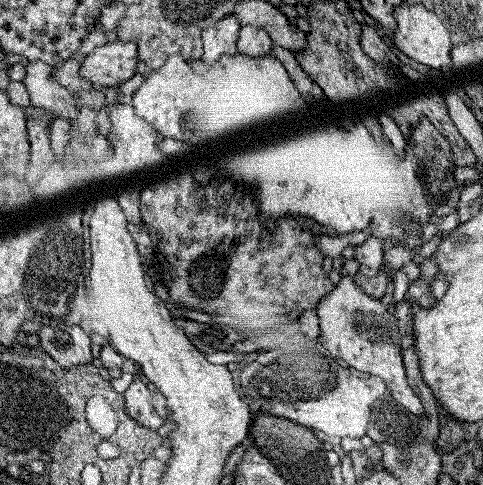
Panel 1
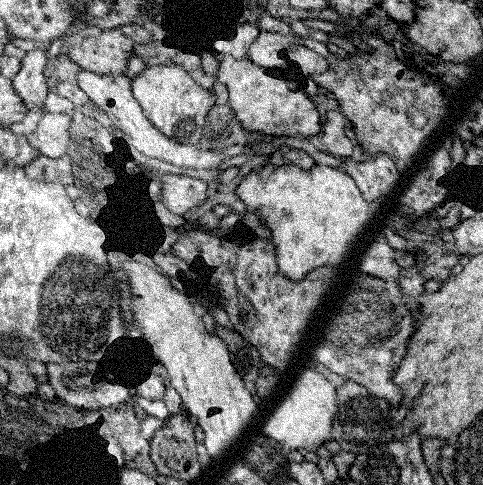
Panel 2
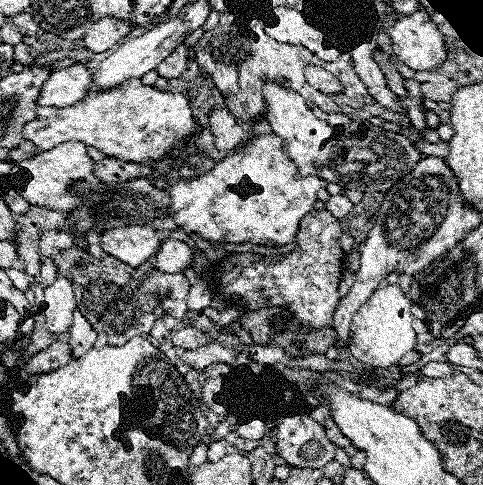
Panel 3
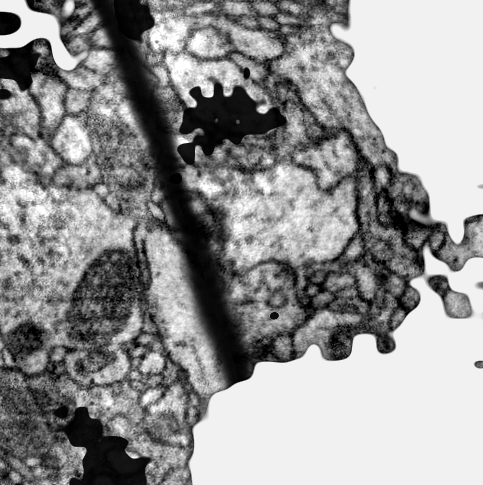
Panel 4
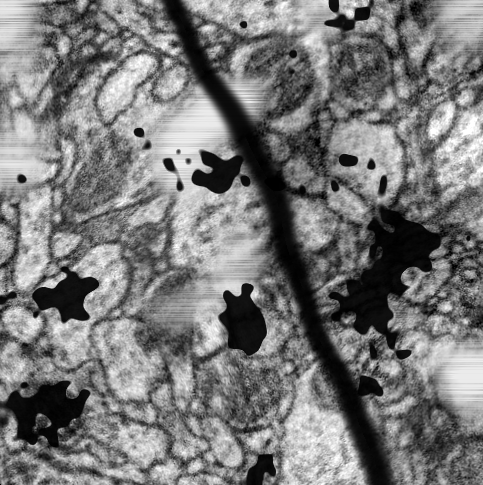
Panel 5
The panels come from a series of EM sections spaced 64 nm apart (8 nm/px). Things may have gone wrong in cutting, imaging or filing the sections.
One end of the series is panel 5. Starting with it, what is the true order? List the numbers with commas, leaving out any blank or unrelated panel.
5, 3, 2, 4, 1

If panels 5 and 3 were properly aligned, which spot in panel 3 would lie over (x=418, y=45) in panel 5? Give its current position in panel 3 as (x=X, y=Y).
(x=482, y=325)

